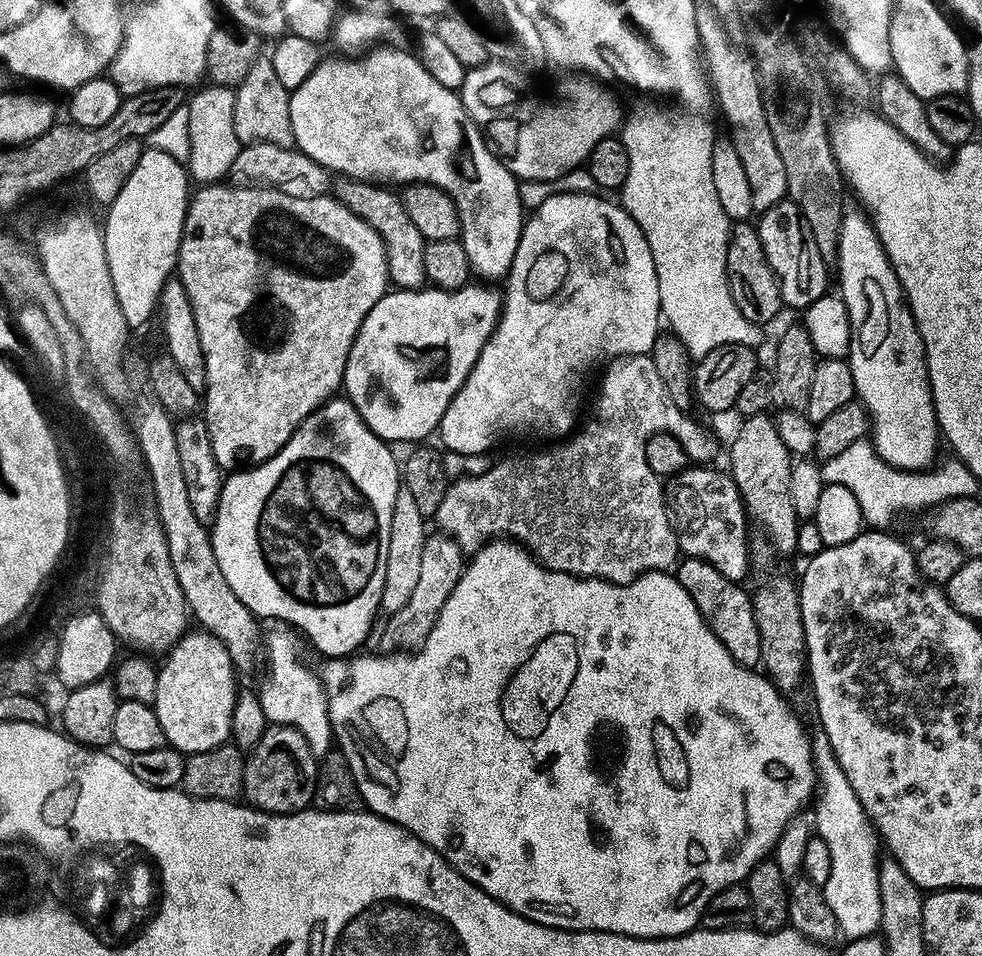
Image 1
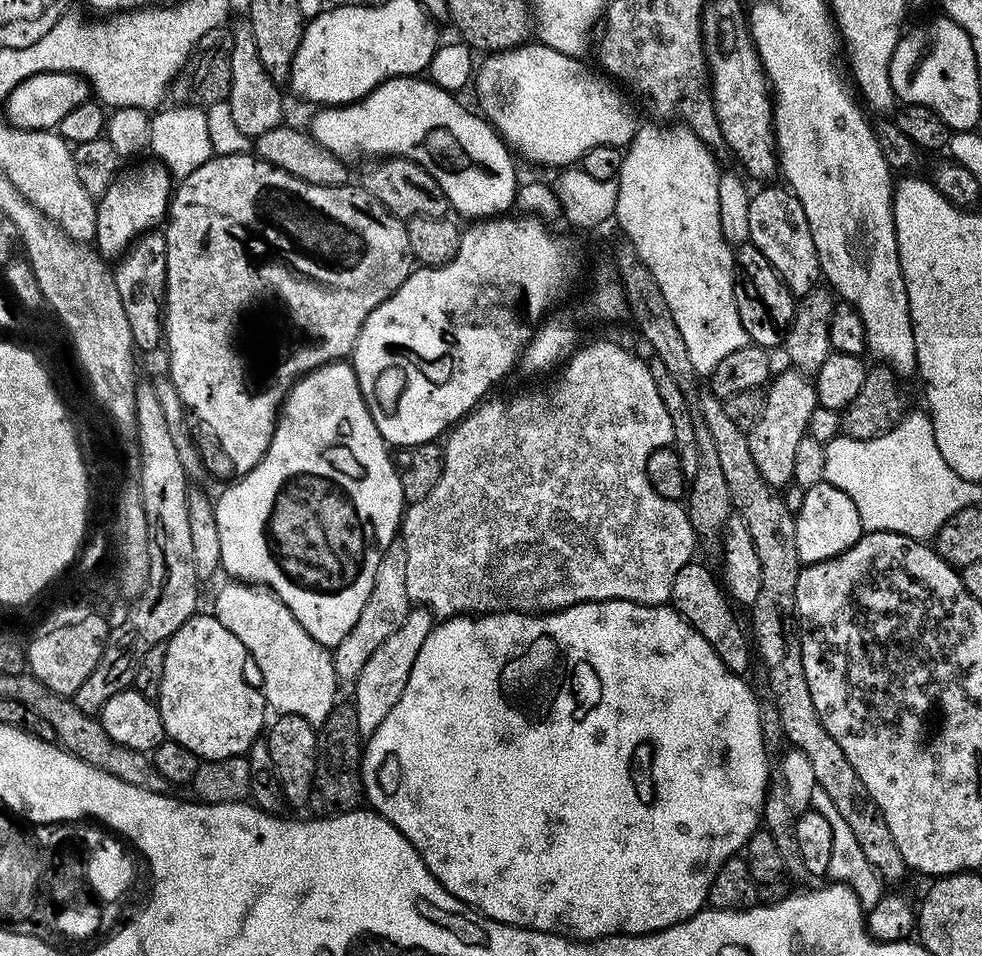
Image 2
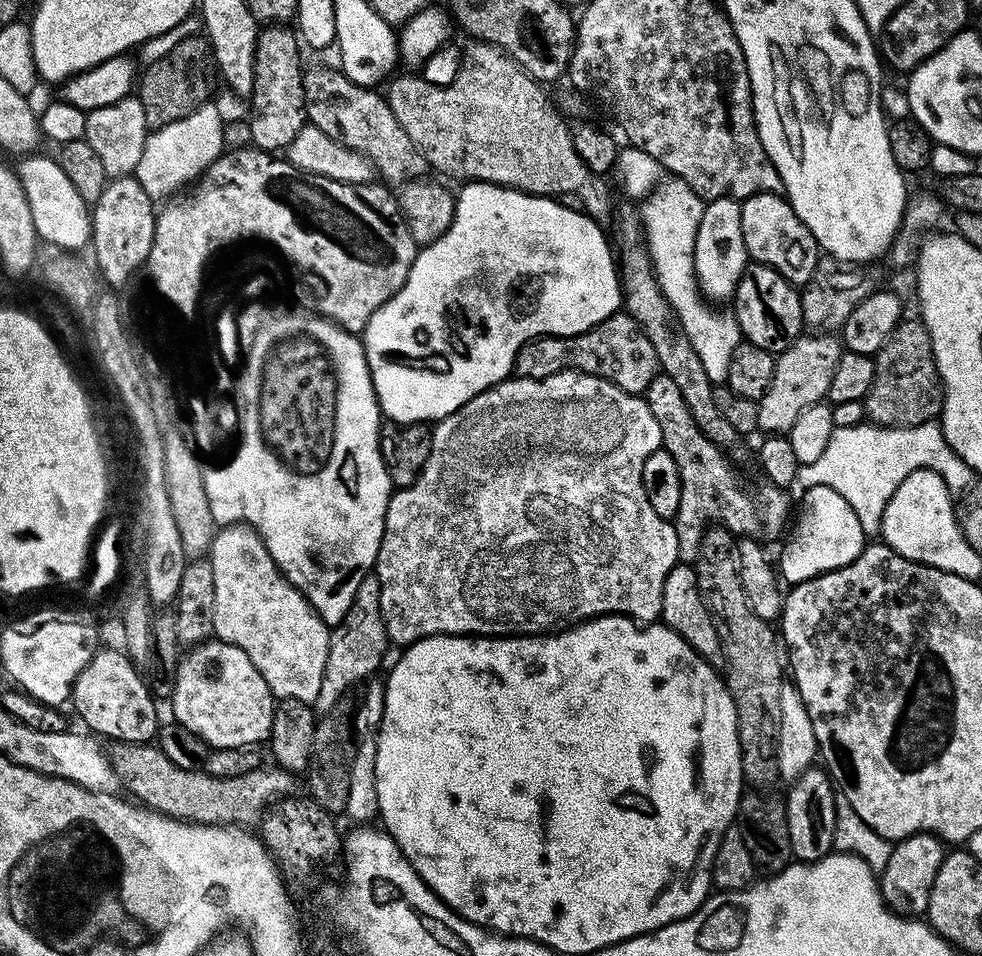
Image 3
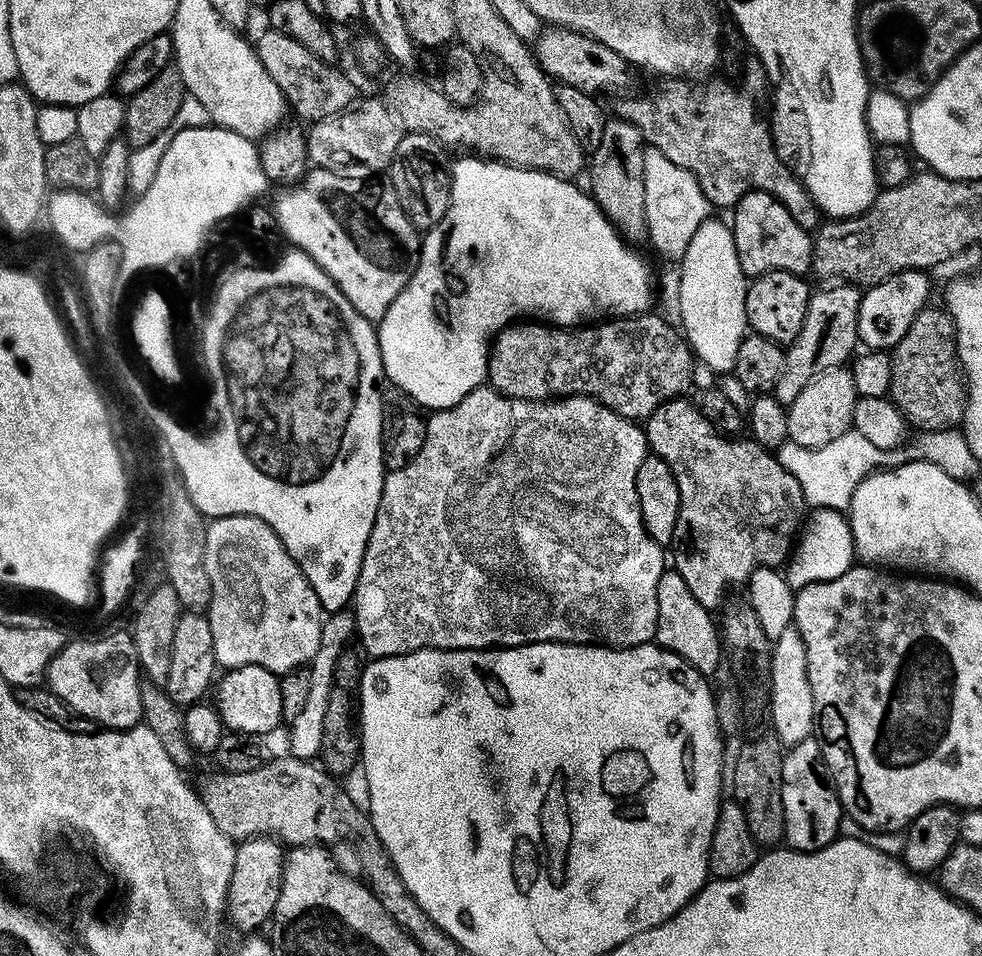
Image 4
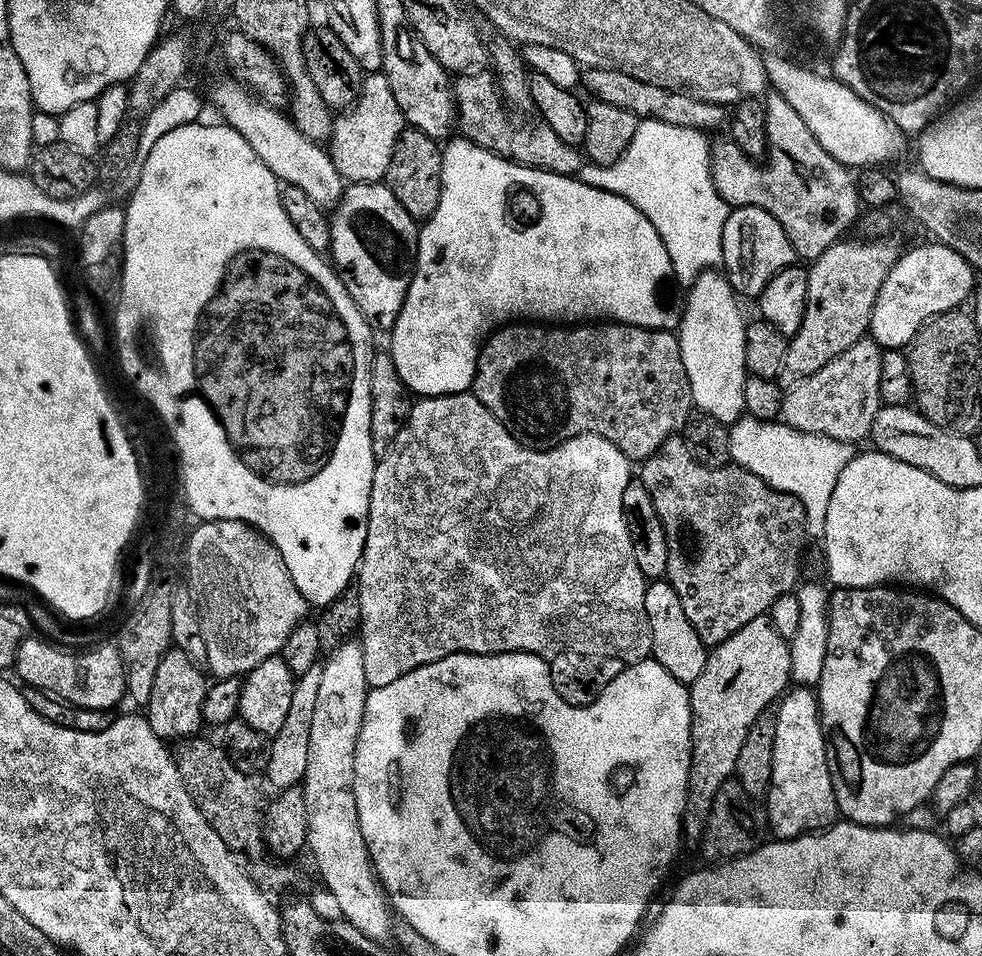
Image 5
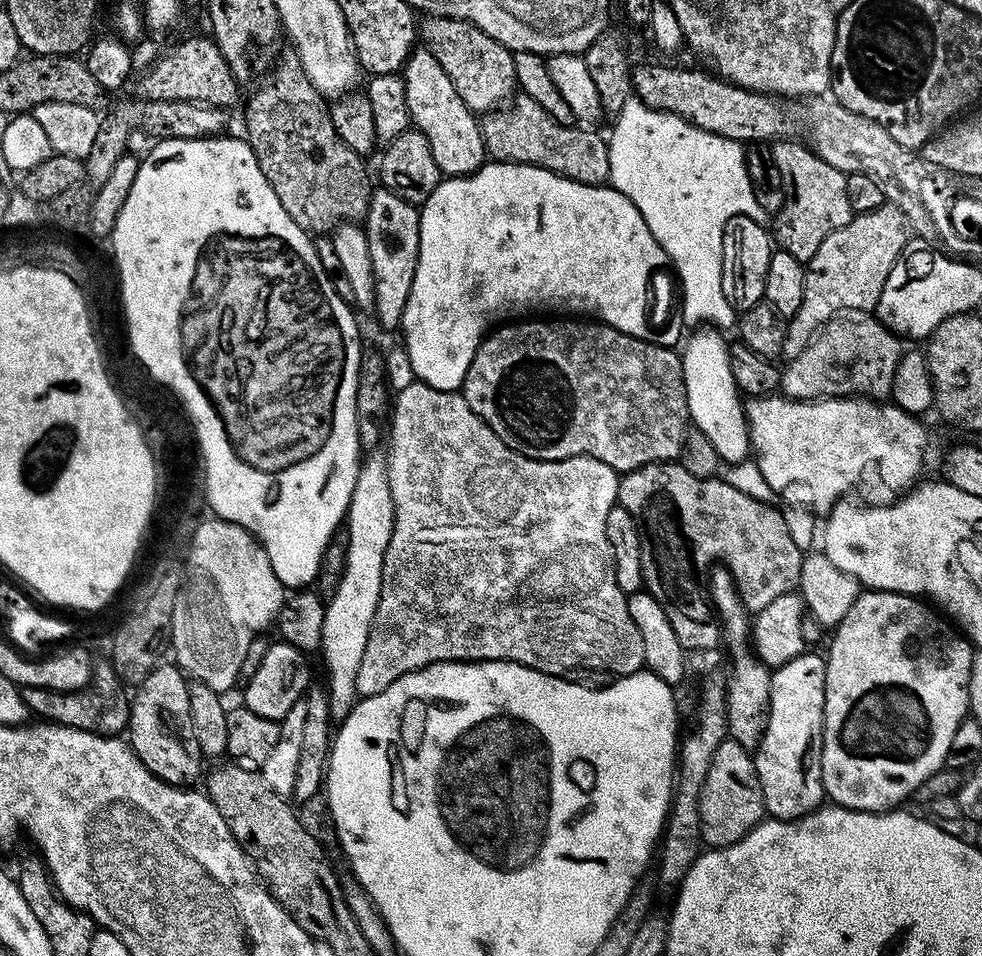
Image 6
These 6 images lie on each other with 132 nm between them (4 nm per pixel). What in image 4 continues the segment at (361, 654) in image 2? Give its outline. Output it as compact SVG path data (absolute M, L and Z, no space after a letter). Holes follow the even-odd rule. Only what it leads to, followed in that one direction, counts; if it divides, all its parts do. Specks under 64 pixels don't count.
M351 611L333 612L321 623L320 645L306 672L308 677L306 700L300 708L300 713L294 716L289 723L291 726L288 738L285 732L286 728L282 726L263 735L262 746L269 757L278 758L289 753L295 758L309 761L319 755L322 738L324 737L325 714L332 703L332 690L334 687L332 675L336 672L336 663L340 660L340 651L347 646L348 639L353 639L355 636L356 618Z

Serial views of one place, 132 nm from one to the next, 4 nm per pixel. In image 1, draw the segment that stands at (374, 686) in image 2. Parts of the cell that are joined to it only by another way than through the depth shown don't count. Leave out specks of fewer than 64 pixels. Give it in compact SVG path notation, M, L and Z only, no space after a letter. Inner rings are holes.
M430 534L424 540L421 557L421 573L418 577L417 586L409 601L402 608L391 613L379 638L379 648L383 653L394 654L397 652L410 652L419 648L445 604L446 598L453 592L458 578L463 572L464 553L457 546L456 540L443 534Z

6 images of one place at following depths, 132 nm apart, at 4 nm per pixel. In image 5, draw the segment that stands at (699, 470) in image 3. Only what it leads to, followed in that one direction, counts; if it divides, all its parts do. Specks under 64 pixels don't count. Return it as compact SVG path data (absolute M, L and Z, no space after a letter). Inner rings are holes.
M680 434L671 436L666 442L662 442L662 446L658 446L656 453L643 461L639 468L638 479L640 483L646 486L650 498L654 502L654 510L662 522L664 537L668 543L668 553L666 554L667 582L670 586L674 586L678 599L682 602L682 610L686 610L686 618L690 618L694 630L698 630L698 638L702 638L702 642L706 646L715 646L722 643L724 639L730 638L751 619L765 615L776 599L780 596L789 595L797 587L798 581L801 579L801 577L799 578L800 555L804 552L804 536L806 537L808 532L808 519L798 497L791 496L788 492L779 492L777 488L771 488L765 480L758 478L758 474L750 474L750 470L739 468L734 463L719 468L704 467L703 464L696 461L687 439Z

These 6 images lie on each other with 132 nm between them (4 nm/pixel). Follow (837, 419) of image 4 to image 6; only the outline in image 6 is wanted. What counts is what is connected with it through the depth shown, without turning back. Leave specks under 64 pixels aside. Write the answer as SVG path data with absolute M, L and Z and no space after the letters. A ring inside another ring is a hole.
M848 308L845 312L839 312L822 325L819 332L802 350L802 354L791 357L788 365L783 365L780 374L779 391L790 400L819 400L821 398L844 398L849 394L856 394L860 387L868 388L867 395L871 399L880 402L892 395L892 383L894 382L894 370L898 368L902 351L901 337L897 336L877 320L872 312L863 312Z

